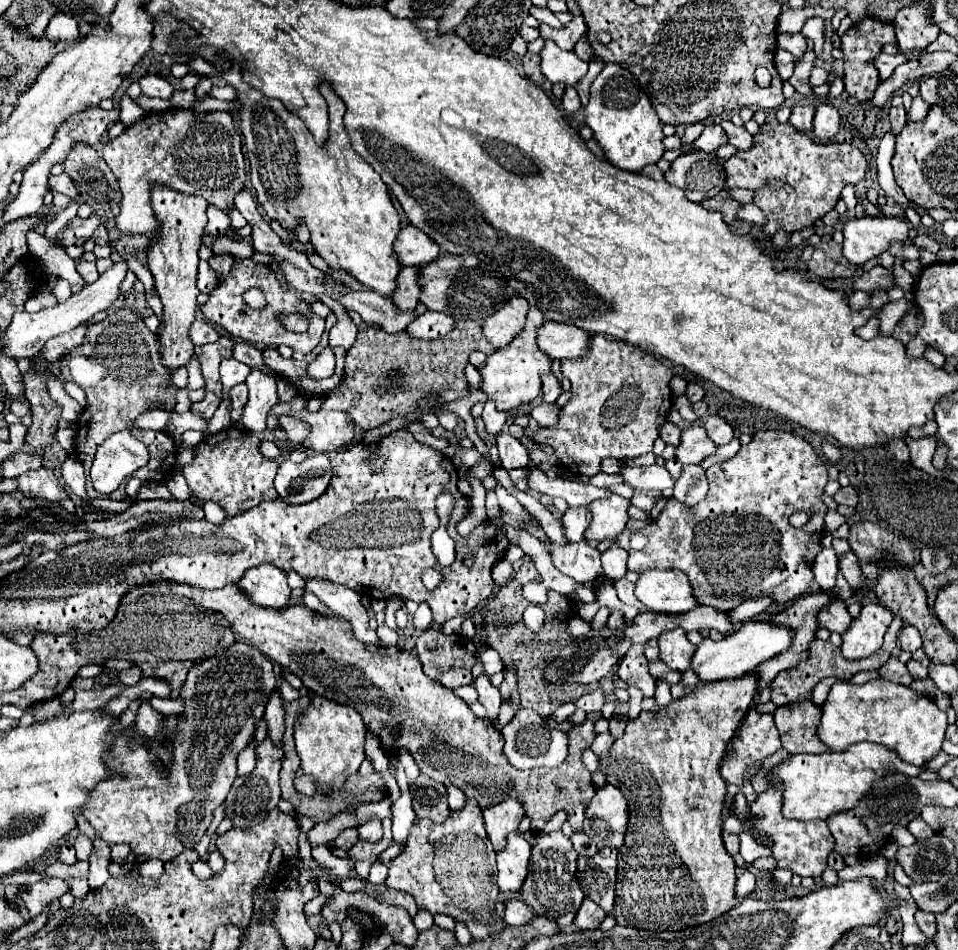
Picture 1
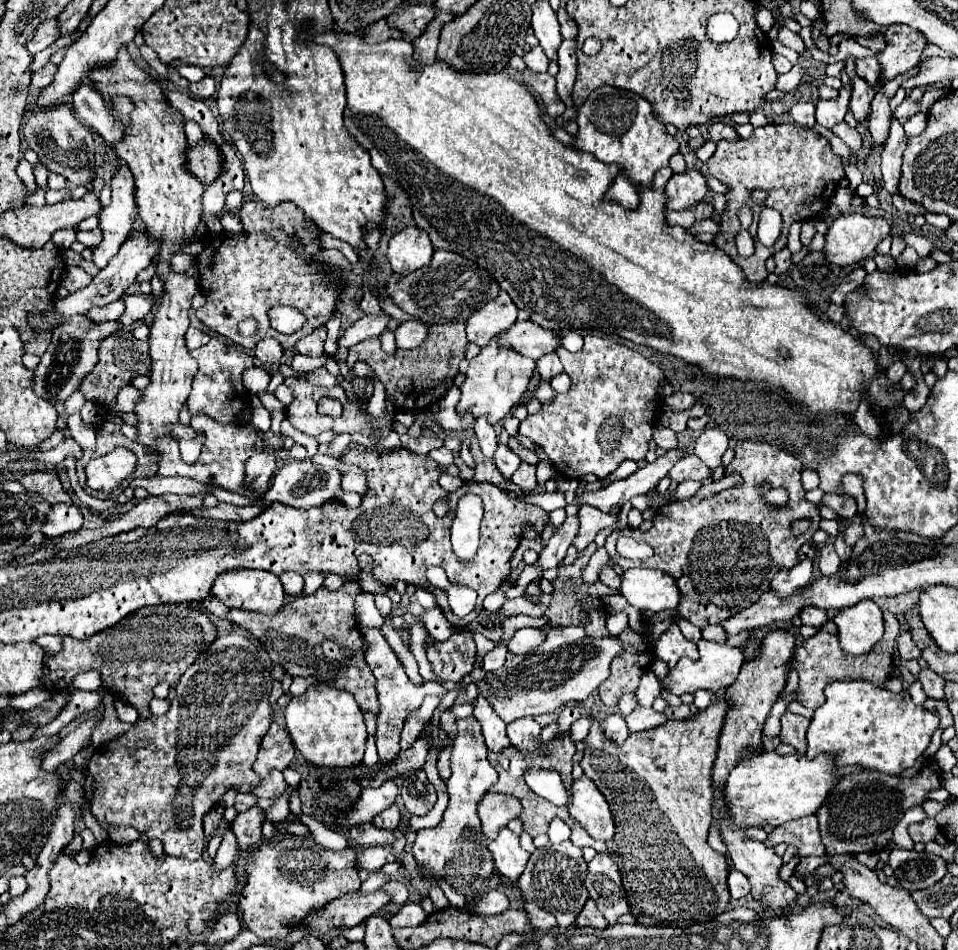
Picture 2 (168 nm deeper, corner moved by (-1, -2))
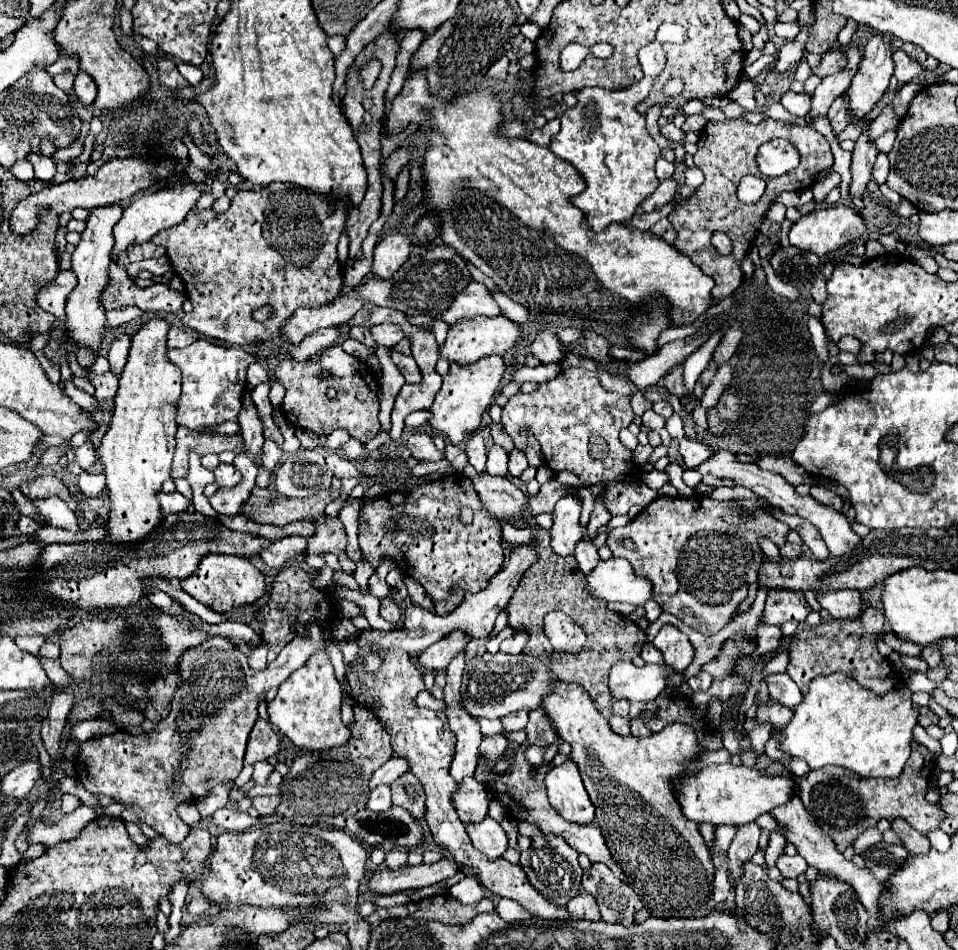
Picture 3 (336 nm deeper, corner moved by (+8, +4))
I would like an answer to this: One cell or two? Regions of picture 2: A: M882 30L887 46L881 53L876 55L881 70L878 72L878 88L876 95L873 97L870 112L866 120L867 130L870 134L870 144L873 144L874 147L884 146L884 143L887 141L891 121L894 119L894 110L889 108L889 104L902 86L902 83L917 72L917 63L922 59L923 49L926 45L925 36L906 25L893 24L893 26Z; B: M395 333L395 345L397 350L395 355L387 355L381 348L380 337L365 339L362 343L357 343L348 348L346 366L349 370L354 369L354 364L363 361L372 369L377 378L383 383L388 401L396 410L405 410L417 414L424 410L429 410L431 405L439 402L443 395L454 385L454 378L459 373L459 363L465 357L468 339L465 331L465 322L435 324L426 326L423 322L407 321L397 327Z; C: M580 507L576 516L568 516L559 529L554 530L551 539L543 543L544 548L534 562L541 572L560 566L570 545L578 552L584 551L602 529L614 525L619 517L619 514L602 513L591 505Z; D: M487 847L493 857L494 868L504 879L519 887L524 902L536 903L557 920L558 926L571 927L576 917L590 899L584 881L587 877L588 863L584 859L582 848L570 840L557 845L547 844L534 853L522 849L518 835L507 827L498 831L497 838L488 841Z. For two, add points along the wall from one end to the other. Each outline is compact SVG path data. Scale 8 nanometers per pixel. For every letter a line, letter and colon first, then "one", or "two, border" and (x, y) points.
A: two, border (916, 66), (897, 76), (878, 86)
B: two, border (428, 326), (427, 334), (419, 344), (408, 349), (397, 348)
C: two, border (576, 515), (577, 530), (571, 541), (572, 544)
D: two, border (530, 854), (523, 869), (515, 883)

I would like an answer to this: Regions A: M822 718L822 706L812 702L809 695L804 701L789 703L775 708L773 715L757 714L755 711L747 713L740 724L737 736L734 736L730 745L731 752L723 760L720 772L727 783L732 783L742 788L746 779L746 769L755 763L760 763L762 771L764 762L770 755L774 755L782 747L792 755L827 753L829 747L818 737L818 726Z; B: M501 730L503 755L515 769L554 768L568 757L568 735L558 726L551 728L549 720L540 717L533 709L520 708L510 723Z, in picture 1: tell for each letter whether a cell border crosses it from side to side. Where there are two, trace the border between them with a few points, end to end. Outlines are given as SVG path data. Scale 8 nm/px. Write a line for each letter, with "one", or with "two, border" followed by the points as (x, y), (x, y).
A: two, border (773, 715), (772, 720), (782, 746)
B: one

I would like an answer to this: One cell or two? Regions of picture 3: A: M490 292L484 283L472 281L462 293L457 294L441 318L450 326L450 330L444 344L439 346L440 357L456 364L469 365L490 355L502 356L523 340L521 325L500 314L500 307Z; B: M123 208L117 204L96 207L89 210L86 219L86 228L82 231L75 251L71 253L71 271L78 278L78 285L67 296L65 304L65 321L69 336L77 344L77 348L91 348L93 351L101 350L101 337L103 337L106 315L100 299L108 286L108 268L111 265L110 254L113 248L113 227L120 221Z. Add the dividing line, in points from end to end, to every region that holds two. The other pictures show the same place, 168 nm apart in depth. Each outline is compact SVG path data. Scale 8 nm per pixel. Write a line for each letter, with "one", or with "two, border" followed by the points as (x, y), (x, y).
A: two, border (500, 314), (495, 316), (480, 315), (470, 319), (463, 319), (450, 326)
B: one

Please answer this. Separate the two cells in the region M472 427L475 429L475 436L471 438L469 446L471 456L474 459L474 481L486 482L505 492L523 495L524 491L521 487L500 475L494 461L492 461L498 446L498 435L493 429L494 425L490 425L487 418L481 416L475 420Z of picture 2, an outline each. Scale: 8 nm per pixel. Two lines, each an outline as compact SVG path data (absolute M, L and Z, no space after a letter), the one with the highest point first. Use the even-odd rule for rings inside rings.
M484 416L478 417L475 424L472 425L475 429L475 436L478 439L478 447L481 448L485 458L492 460L498 446L498 435L494 425L490 425L487 418Z
M477 436L471 438L469 446L471 456L473 456L474 459L474 481L495 485L495 487L499 487L500 490L519 496L524 494L521 487L515 485L510 479L505 479L505 477L500 475L494 461L484 457L481 448L478 447Z

